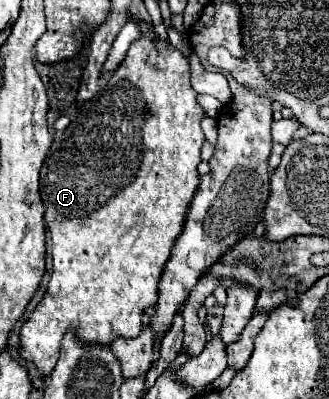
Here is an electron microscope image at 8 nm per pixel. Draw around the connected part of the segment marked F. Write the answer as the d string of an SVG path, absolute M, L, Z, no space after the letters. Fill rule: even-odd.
M139 20L139 28L141 28L143 36L131 44L131 48L127 50L125 60L119 64L119 68L107 80L107 88L101 88L101 92L95 96L95 100L91 100L83 106L83 110L71 120L71 124L65 128L65 132L61 134L59 140L53 140L51 150L49 150L49 154L43 162L43 168L41 168L41 188L39 188L39 192L41 192L41 200L45 204L45 224L47 224L47 228L51 232L51 240L53 240L53 250L51 250L53 270L51 270L49 286L47 286L47 292L45 292L43 300L39 302L39 306L35 308L31 318L21 328L19 356L23 360L33 362L35 368L39 370L39 374L43 376L43 380L53 372L53 366L55 366L57 356L59 356L61 338L67 332L73 332L79 338L79 342L97 344L97 346L111 346L111 342L117 340L117 338L139 336L139 332L143 328L143 310L157 302L159 278L163 274L165 262L169 260L171 248L173 248L177 236L183 230L185 214L187 214L187 208L193 200L193 194L199 188L197 166L201 162L201 146L205 142L205 136L201 132L201 120L203 120L205 114L203 114L203 108L197 102L197 92L191 88L189 60L179 50L175 50L169 42L161 40L143 20Z

